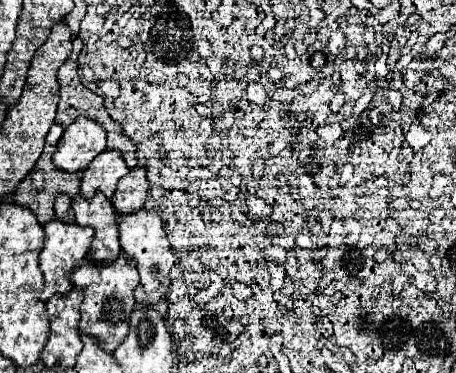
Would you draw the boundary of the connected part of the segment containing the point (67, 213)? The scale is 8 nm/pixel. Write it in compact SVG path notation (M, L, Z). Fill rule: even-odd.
M60 195L54 203L54 209L56 209L56 217L66 221L66 223L72 223L74 221L74 211L70 207L70 199L66 195Z

